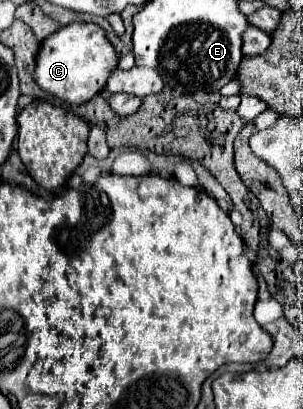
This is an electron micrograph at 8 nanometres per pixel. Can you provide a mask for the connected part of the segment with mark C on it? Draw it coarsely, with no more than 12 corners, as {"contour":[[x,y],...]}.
{"contour":[[97,23],[43,39],[33,79],[81,105],[103,91],[119,57]]}

